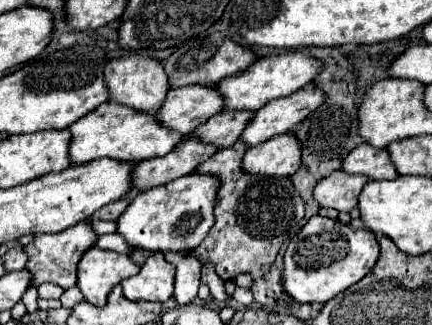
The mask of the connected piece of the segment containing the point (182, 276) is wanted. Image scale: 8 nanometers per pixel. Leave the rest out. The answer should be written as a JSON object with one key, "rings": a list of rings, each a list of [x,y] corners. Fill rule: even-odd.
{"rings":[[[165,251],[165,259],[177,267],[175,275],[175,293],[173,299],[177,305],[189,305],[197,297],[201,263],[193,253],[173,253]]]}

